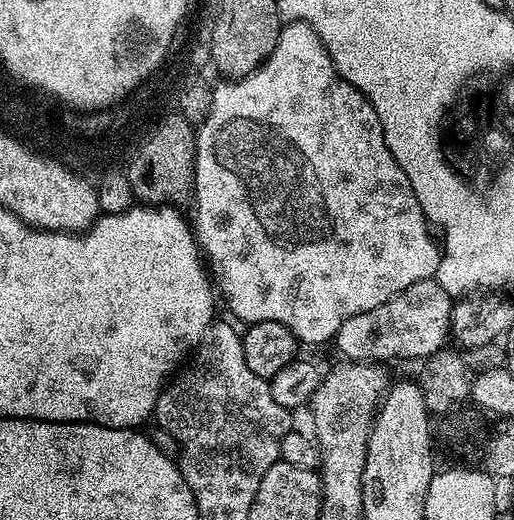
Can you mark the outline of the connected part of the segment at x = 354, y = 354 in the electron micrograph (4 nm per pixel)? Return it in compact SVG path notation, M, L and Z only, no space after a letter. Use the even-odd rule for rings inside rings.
M436 278L424 279L415 285L407 285L395 297L383 301L383 305L375 305L375 309L367 309L367 313L355 313L338 329L335 336L335 344L342 351L344 358L349 361L386 361L385 359L416 359L422 361L429 355L444 348L450 342L451 335L448 330L440 331L437 327L448 328L451 323L451 298L444 286L438 283ZM428 319L433 319L437 327L421 327Z

